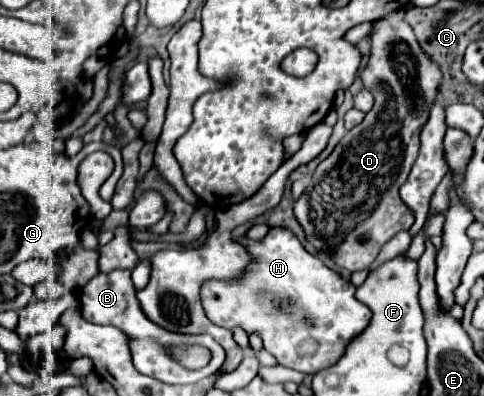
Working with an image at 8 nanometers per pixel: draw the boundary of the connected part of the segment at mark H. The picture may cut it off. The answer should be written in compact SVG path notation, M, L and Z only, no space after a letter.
M269 227L267 235L261 241L253 241L249 237L239 237L237 243L249 251L251 263L245 267L243 275L237 279L209 279L201 287L201 305L207 317L229 331L241 327L247 335L257 333L263 339L265 351L269 351L279 365L301 371L305 375L315 375L327 367L331 367L345 351L345 345L359 335L371 319L369 307L355 299L355 285L345 281L337 271L329 269L321 259L307 253L307 249L299 243L287 227Z

